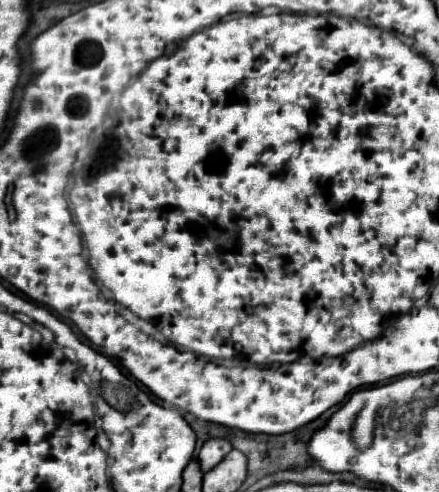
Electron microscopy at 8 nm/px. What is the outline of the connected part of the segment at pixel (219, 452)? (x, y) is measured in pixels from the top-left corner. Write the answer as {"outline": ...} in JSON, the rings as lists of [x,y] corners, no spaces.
{"outline":[[[211,438],[203,444],[201,452],[199,452],[199,462],[203,464],[203,472],[211,470],[215,464],[219,464],[231,450],[231,442],[225,440],[225,438]]]}

